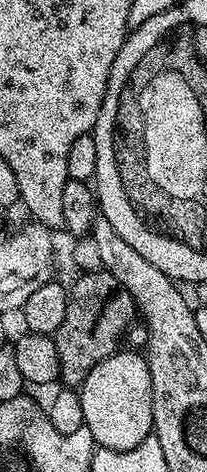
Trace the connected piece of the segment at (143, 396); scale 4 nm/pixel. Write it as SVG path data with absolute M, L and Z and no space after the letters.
M112 353L103 359L87 375L87 379L79 386L82 401L84 426L89 428L96 444L111 451L131 451L131 447L139 447L143 439L147 439L153 431L153 412L151 411L151 371L148 360L137 353Z

